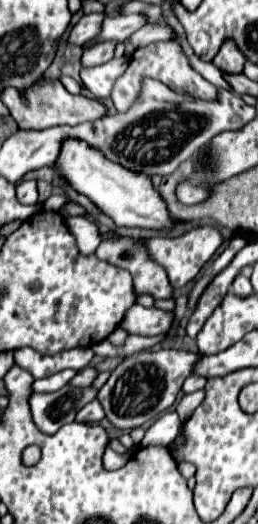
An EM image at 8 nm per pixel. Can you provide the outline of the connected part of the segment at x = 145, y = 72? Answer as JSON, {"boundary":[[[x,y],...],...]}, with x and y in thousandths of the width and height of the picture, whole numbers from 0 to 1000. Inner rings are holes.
{"boundary":[[[651,76],[651,80],[589,80],[558,92],[535,92],[512,111],[504,122],[481,137],[481,145],[457,149],[442,172],[434,172],[434,195],[450,202],[457,214],[481,214],[512,202],[512,195],[543,183],[543,168],[550,168],[550,153],[558,149],[597,149],[643,164],[659,164],[674,176],[690,179],[736,179],[752,187],[775,191],[822,191],[837,187],[837,164],[814,160],[806,153],[791,153],[729,118],[729,111],[713,107],[698,84],[682,76]]]}

